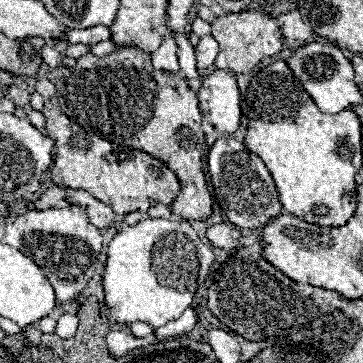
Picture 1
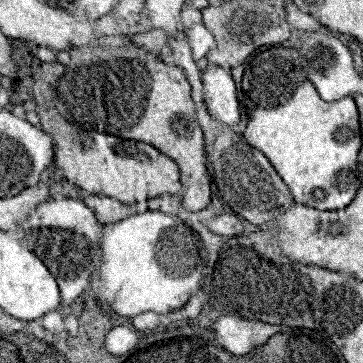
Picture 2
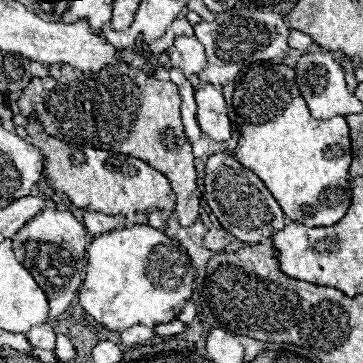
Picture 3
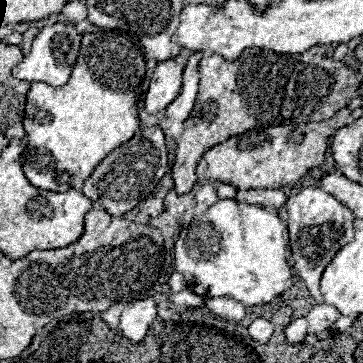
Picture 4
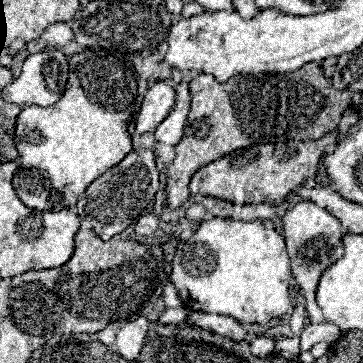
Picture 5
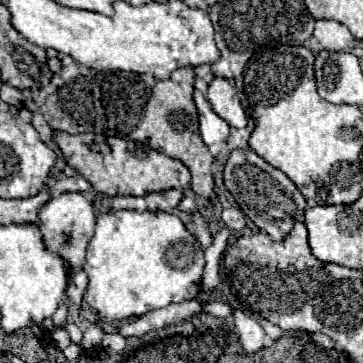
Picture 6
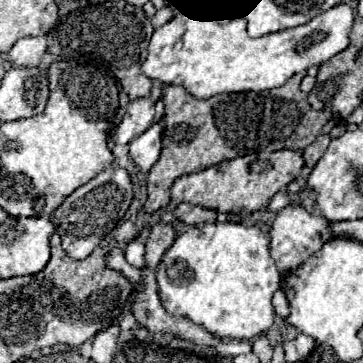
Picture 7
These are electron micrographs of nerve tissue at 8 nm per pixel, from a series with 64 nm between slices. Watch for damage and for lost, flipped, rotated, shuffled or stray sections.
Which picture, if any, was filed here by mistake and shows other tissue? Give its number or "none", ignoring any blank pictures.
none

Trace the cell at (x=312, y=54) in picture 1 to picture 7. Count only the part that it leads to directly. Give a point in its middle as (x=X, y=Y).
(x=23, y=93)

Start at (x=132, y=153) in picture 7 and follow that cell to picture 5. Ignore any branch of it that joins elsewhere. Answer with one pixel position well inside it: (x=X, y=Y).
(x=168, y=133)

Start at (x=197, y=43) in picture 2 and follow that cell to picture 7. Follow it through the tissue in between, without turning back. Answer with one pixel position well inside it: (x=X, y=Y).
(x=204, y=58)

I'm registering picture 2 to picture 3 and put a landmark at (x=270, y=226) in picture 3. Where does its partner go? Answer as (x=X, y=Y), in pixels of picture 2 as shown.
(x=282, y=209)

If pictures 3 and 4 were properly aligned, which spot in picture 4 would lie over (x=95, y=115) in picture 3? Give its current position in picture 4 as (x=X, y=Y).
(x=282, y=92)

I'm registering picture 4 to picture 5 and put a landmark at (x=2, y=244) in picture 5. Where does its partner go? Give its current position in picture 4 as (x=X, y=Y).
(x=6, y=223)

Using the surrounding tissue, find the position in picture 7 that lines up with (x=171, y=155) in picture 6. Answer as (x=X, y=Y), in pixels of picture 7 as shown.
(x=191, y=171)

